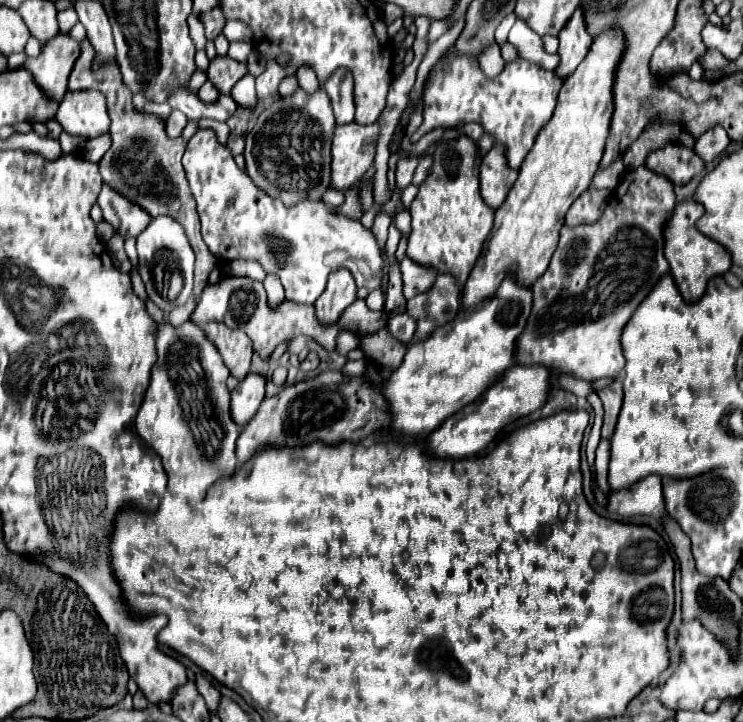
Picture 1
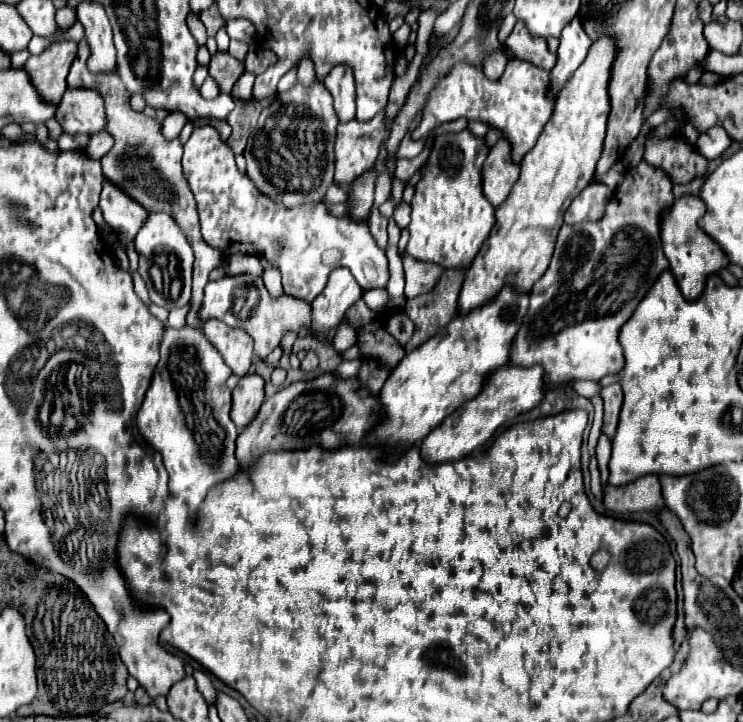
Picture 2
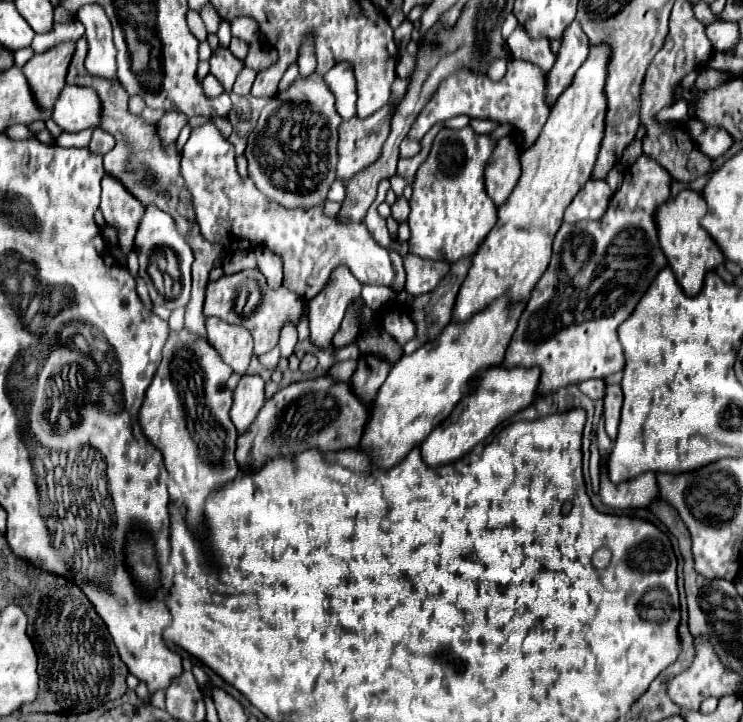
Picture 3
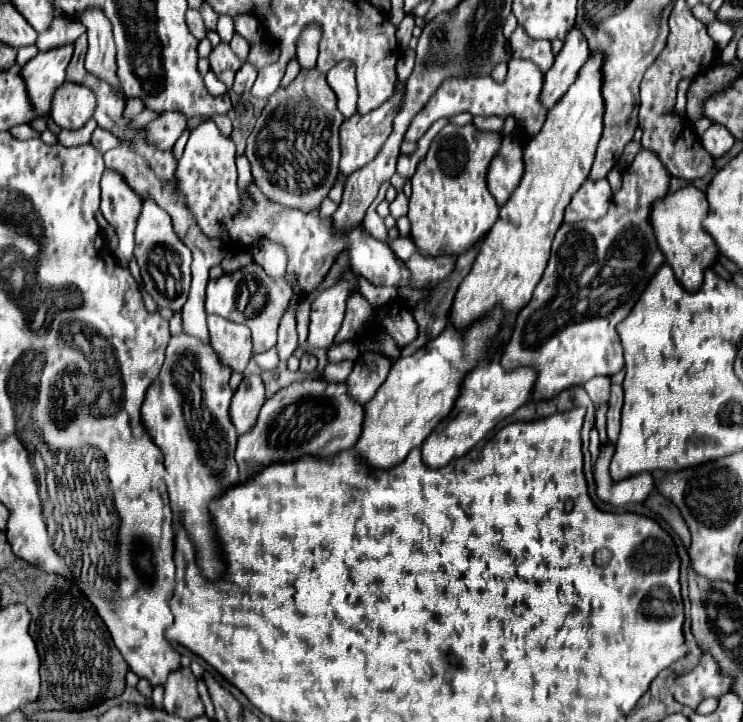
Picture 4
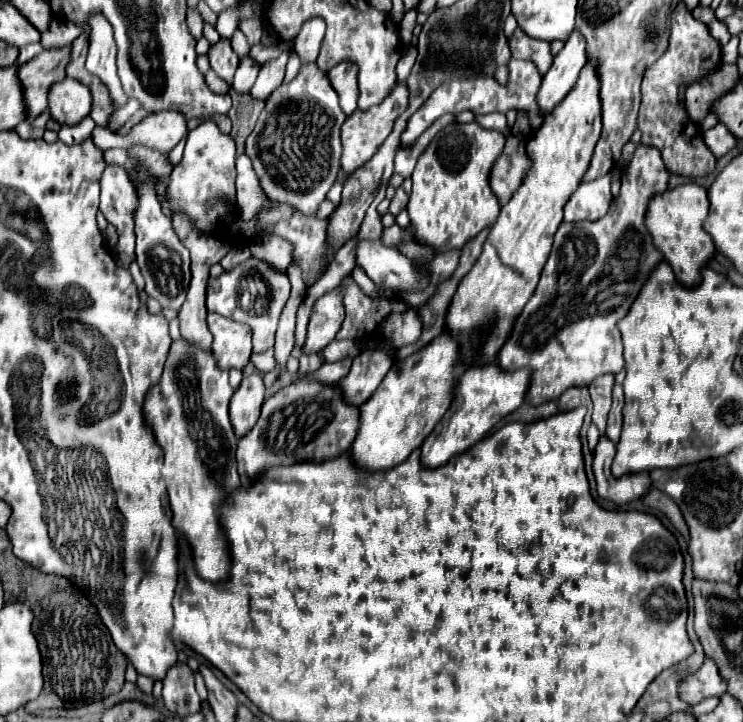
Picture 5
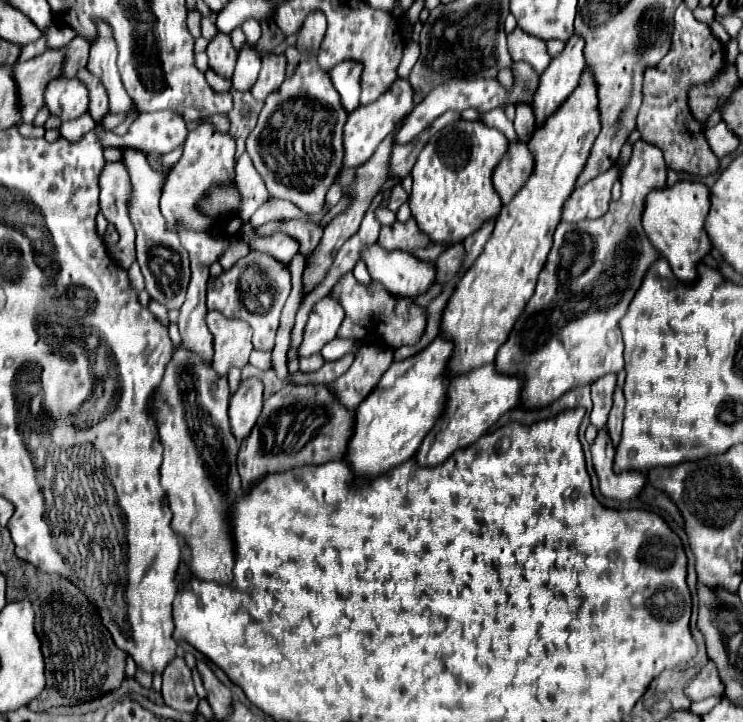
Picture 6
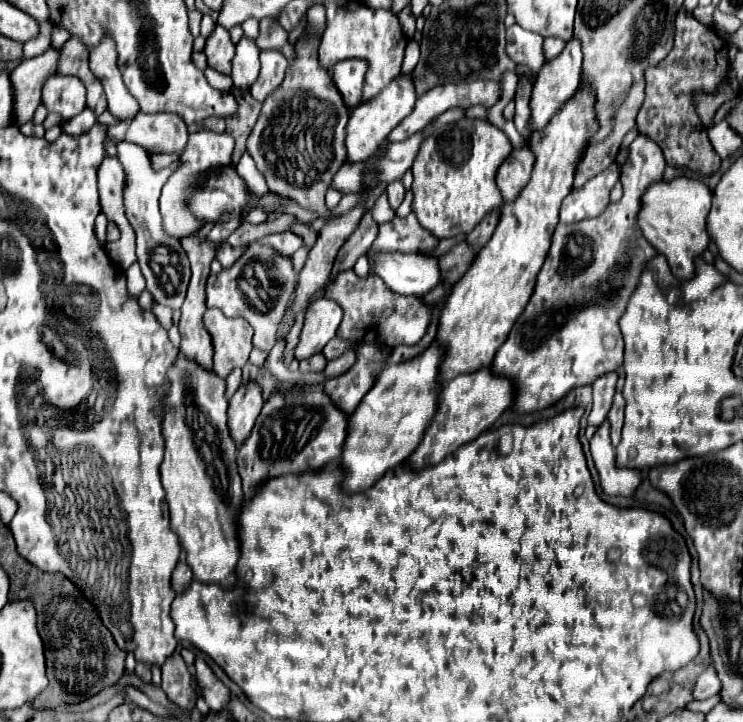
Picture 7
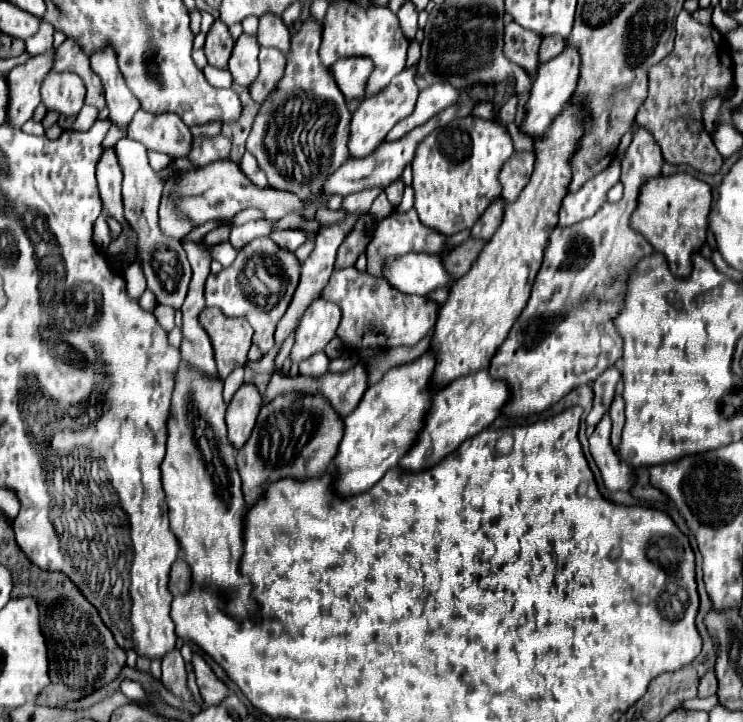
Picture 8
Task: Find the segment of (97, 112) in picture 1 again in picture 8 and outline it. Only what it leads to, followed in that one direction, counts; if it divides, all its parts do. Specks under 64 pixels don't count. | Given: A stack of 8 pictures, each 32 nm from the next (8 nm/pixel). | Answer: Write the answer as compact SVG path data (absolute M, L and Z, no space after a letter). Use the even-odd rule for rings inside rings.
M48 72L42 84L42 104L62 116L74 116L84 106L84 84L72 72Z

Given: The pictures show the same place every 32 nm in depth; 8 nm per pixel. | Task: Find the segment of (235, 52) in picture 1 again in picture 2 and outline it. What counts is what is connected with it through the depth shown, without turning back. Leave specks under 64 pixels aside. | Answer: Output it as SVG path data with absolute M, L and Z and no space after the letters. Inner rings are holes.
M230 40L230 48L228 48L228 52L230 52L234 58L244 60L246 54L248 54L248 44L244 44L244 42L240 42L240 40Z

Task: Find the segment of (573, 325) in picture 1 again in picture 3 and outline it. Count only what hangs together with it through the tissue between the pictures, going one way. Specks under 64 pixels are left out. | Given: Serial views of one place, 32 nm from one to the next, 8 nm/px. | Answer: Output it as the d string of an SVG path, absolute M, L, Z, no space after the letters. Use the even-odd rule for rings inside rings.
M644 154L630 172L632 180L620 186L600 220L560 226L552 260L518 320L502 366L540 368L540 396L590 378L606 378L624 368L616 328L632 314L656 274L668 264L658 244L654 210L670 198L672 178Z

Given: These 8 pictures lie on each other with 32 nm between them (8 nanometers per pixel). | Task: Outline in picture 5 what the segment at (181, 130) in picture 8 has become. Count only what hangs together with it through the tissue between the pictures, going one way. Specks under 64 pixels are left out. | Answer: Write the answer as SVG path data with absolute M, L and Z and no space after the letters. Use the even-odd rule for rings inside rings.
M174 110L148 114L126 136L114 136L112 130L100 128L100 126L96 126L92 132L94 144L100 150L144 146L164 154L168 154L186 134L188 134L186 120L180 112L174 112Z

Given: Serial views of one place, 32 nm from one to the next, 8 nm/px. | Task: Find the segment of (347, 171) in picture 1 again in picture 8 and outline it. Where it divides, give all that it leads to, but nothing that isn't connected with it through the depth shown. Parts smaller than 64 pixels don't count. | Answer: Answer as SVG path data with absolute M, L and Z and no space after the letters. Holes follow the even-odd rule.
M414 64L414 66L406 68L404 72L400 72L398 76L394 76L392 82L388 84L388 88L384 88L384 92L366 98L360 104L360 108L354 112L352 122L350 122L350 142L348 142L350 154L354 158L372 154L374 148L386 138L390 128L412 112L416 98L418 98L418 86L416 86L416 64Z

